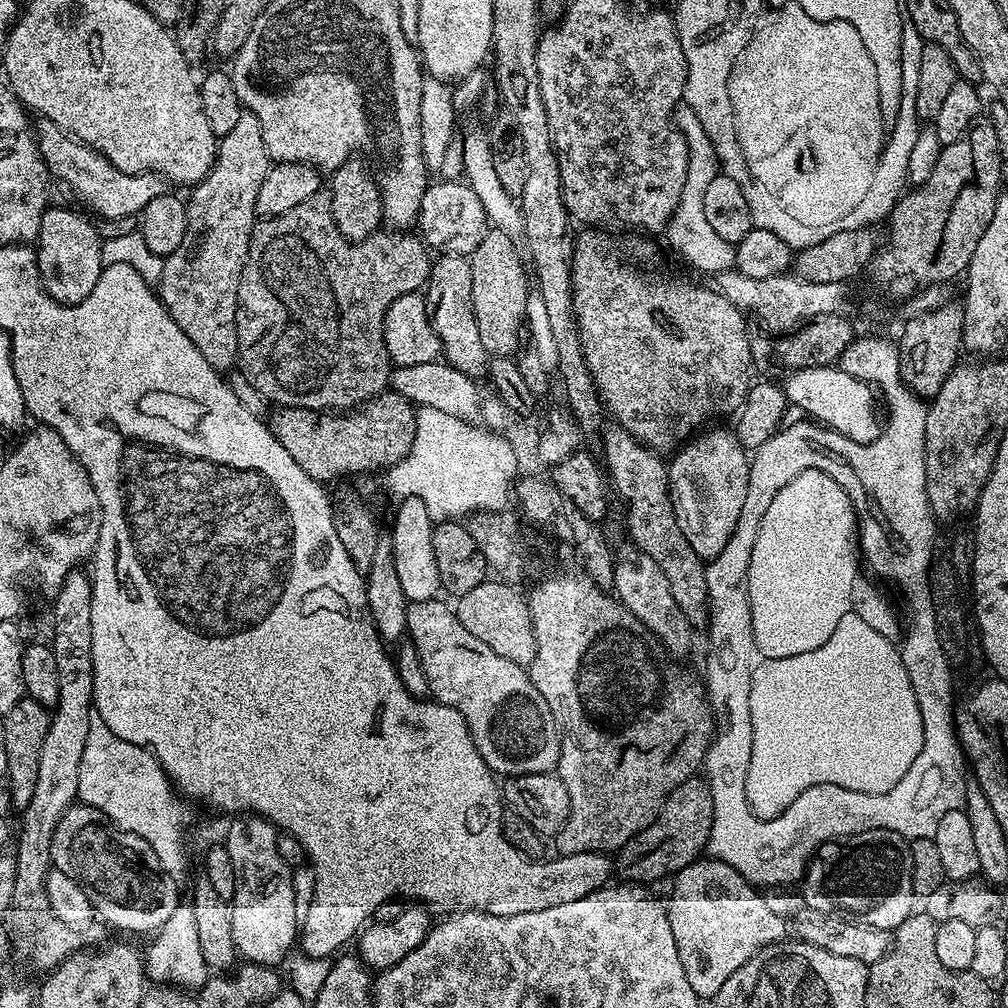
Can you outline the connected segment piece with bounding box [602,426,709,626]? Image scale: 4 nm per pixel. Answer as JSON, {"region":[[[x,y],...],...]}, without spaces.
{"region":[[[605,427],[602,432],[602,464],[615,495],[617,492],[624,503],[624,520],[628,523],[628,536],[636,543],[633,545],[639,551],[654,558],[666,582],[670,582],[670,594],[674,594],[674,602],[678,602],[678,607],[682,609],[682,614],[686,614],[689,622],[694,626],[707,625],[709,603],[704,573],[705,561],[690,548],[678,528],[678,522],[675,521],[671,496],[668,493],[668,470],[665,461],[651,448],[634,439],[625,428],[611,427]]]}

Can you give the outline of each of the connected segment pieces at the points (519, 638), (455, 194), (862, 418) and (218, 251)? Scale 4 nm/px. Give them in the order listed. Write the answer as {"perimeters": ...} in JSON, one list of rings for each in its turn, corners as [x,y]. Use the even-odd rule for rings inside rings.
{"perimeters":[[[[489,578],[482,581],[474,590],[462,594],[455,601],[454,611],[458,622],[474,634],[474,638],[486,642],[494,654],[502,658],[510,658],[515,664],[529,665],[536,653],[534,642],[534,626],[530,618],[525,593],[516,589],[517,585],[505,582],[500,578]]],[[[444,180],[441,184],[429,183],[426,194],[422,194],[420,199],[416,224],[419,235],[429,249],[437,248],[435,251],[440,254],[471,257],[472,252],[478,250],[478,242],[482,242],[490,225],[482,202],[478,202],[478,194],[474,194],[468,183],[457,180]]],[[[840,366],[802,368],[793,371],[787,378],[789,380],[782,384],[784,397],[789,405],[800,407],[805,417],[821,420],[825,429],[842,434],[856,446],[879,438],[882,424],[879,419],[876,421],[876,410],[872,406],[873,389],[857,378],[855,372],[845,372]]],[[[246,110],[230,134],[219,137],[216,161],[191,189],[192,197],[186,200],[186,238],[182,238],[182,246],[178,246],[174,254],[166,257],[158,281],[158,295],[170,318],[182,326],[182,334],[198,346],[202,358],[221,374],[227,373],[238,360],[238,282],[246,266],[252,230],[258,223],[258,190],[262,190],[269,167],[262,126],[258,126],[258,118]]]]}

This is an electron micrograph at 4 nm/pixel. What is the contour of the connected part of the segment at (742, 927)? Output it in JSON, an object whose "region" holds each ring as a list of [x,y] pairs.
{"region":[[[715,858],[698,859],[675,873],[673,880],[676,881],[672,884],[672,897],[666,900],[670,930],[674,930],[674,942],[678,946],[678,958],[682,958],[682,970],[686,970],[686,978],[690,978],[690,986],[694,986],[694,994],[698,997],[715,998],[718,990],[722,990],[722,982],[726,982],[734,970],[746,966],[754,954],[772,944],[781,943],[787,937],[784,935],[789,935],[789,921],[783,920],[768,905],[767,898],[759,896],[764,894],[726,862]]]}

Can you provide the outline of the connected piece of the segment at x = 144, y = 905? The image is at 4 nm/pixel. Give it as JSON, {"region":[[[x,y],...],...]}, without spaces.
{"region":[[[76,802],[64,811],[54,830],[52,862],[86,890],[99,919],[124,932],[155,933],[174,914],[178,882],[166,874],[150,842],[122,830],[94,806]]]}

